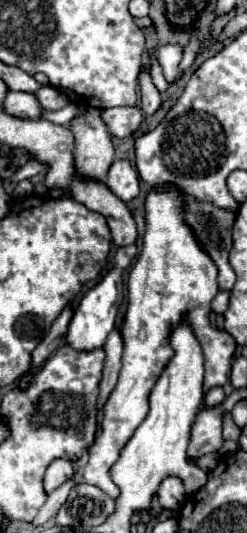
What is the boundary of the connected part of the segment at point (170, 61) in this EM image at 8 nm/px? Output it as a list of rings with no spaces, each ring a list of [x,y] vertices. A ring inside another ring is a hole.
[[[165,45],[157,53],[157,61],[169,83],[175,83],[175,79],[177,79],[177,65],[179,65],[181,57],[183,57],[183,49],[179,45]]]

